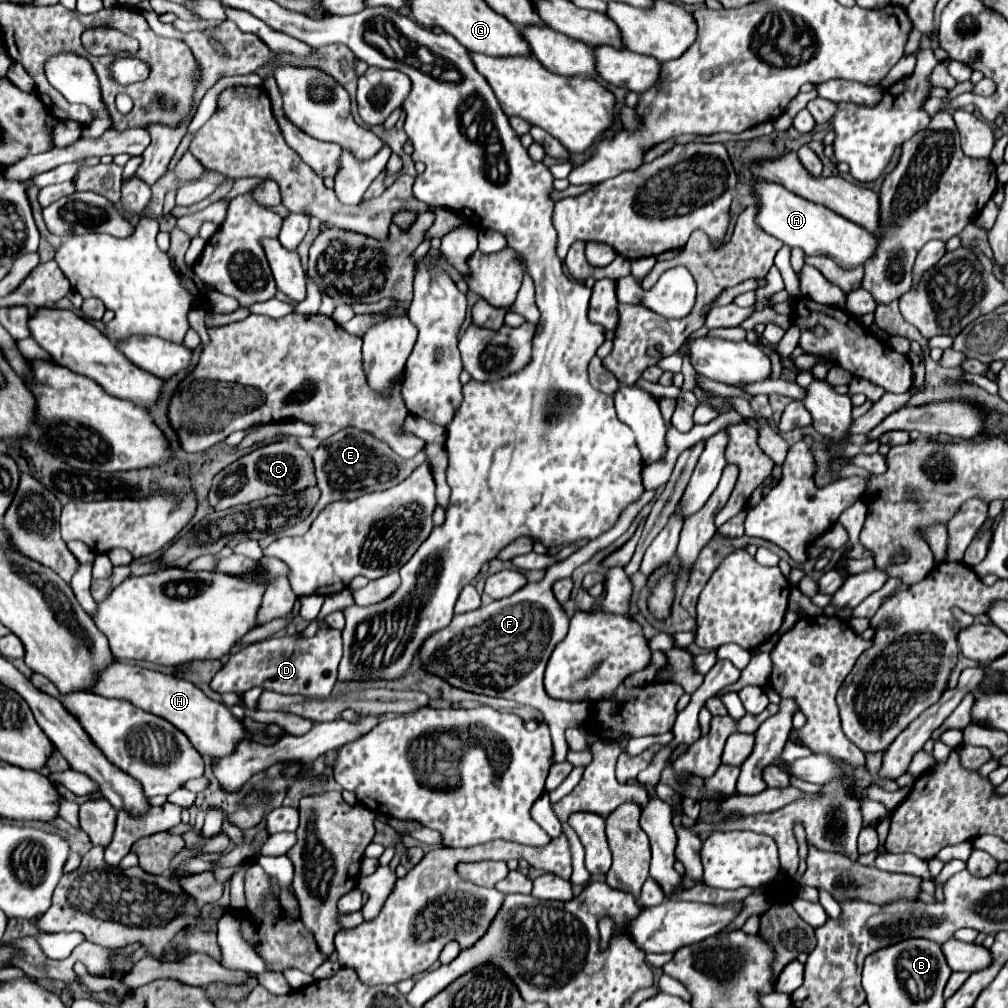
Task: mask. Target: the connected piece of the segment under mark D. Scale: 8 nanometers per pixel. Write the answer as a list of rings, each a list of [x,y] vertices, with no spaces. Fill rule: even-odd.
[[[323,627],[315,637],[305,639],[297,635],[271,637],[261,643],[241,647],[229,657],[221,671],[211,679],[209,687],[215,693],[245,693],[251,687],[263,687],[277,693],[301,693],[309,697],[327,697],[337,681],[337,667],[341,661],[341,631]]]

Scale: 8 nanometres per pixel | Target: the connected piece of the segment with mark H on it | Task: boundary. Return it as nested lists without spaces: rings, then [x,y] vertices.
[[[113,661],[111,665],[99,671],[99,677],[95,677],[95,683],[89,687],[89,691],[109,699],[129,701],[131,705],[147,713],[163,717],[165,721],[175,725],[181,733],[185,733],[191,745],[207,759],[231,755],[239,739],[249,739],[249,733],[243,729],[241,721],[235,719],[223,703],[209,699],[191,681],[185,681],[173,675],[165,675],[165,673],[123,663],[123,661]]]

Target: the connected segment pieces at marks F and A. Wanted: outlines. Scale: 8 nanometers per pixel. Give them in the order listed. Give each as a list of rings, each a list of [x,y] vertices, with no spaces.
[[[654,490],[645,491],[637,502],[628,506],[619,515],[611,531],[599,535],[597,539],[591,539],[585,547],[575,551],[569,559],[557,561],[555,565],[551,565],[543,581],[529,583],[521,591],[509,597],[503,597],[499,601],[493,601],[487,607],[479,607],[475,611],[455,615],[453,621],[445,629],[435,631],[423,641],[419,649],[423,669],[431,675],[445,679],[451,687],[489,695],[489,697],[503,697],[503,699],[511,699],[521,705],[531,705],[539,709],[543,713],[545,723],[551,727],[551,737],[553,737],[551,763],[565,761],[565,755],[569,749],[565,741],[565,729],[579,727],[587,721],[589,703],[587,701],[571,701],[571,703],[557,701],[557,699],[551,699],[543,689],[545,665],[555,645],[567,635],[567,627],[569,627],[569,617],[557,603],[551,591],[551,585],[559,577],[569,577],[575,567],[583,565],[597,551],[605,549],[617,537],[621,537],[629,529],[633,519],[639,515],[639,511],[653,499],[654,495]]]
[[[755,181],[751,183],[755,201],[759,205],[759,211],[755,215],[755,225],[761,227],[765,233],[781,239],[789,247],[799,247],[805,251],[805,255],[827,255],[839,263],[843,269],[851,269],[857,265],[863,265],[877,247],[877,239],[867,229],[843,219],[829,207],[811,203],[783,185],[769,183],[769,181]]]

